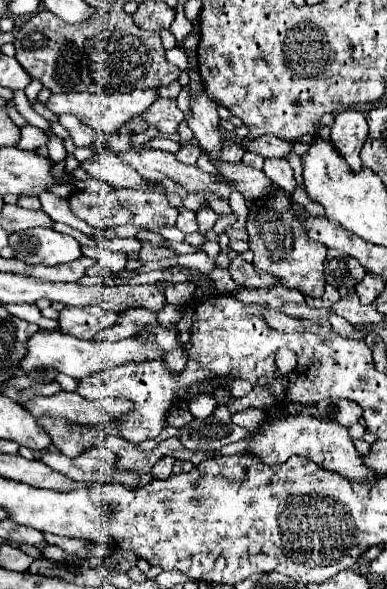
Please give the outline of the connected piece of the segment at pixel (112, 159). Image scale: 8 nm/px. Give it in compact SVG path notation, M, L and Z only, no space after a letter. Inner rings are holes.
M106 150L96 152L90 160L82 162L82 168L92 174L98 180L104 180L112 188L134 188L134 190L148 190L150 186L156 186L156 182L150 182L142 178L132 166L124 164L116 154L106 154Z

